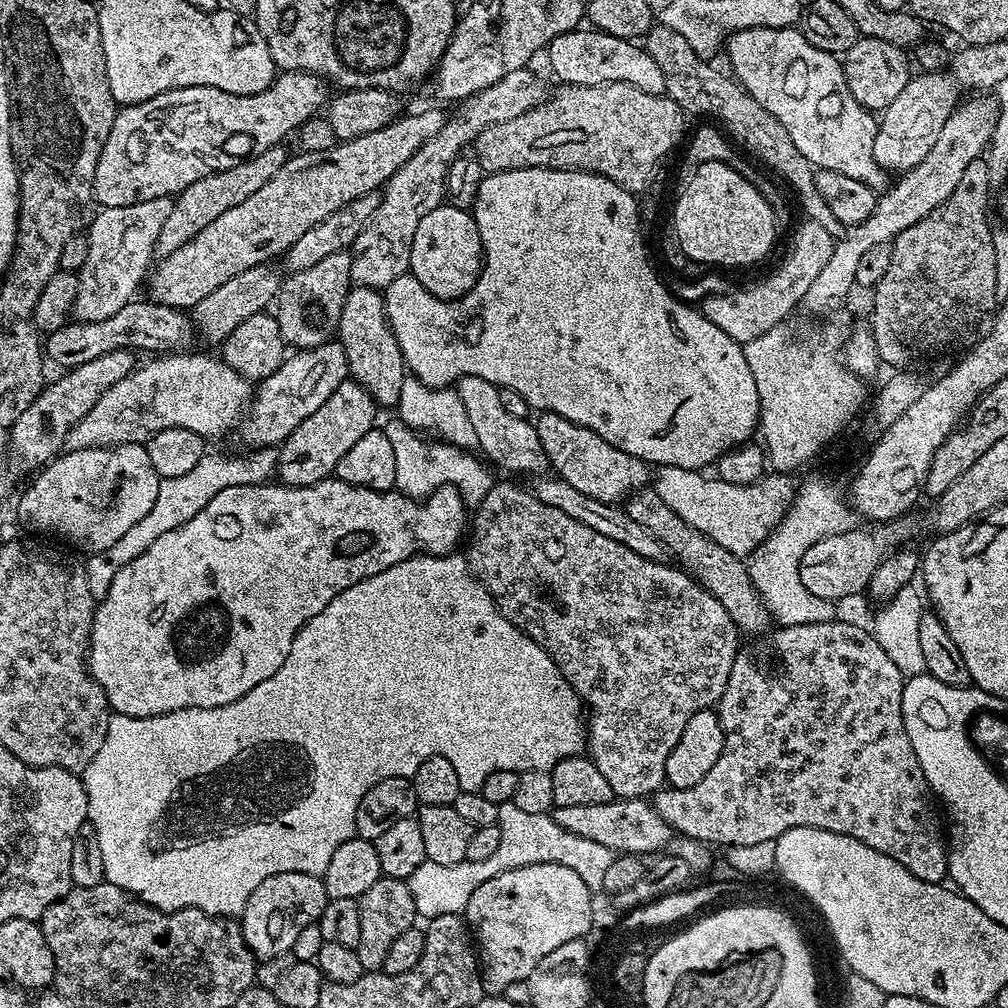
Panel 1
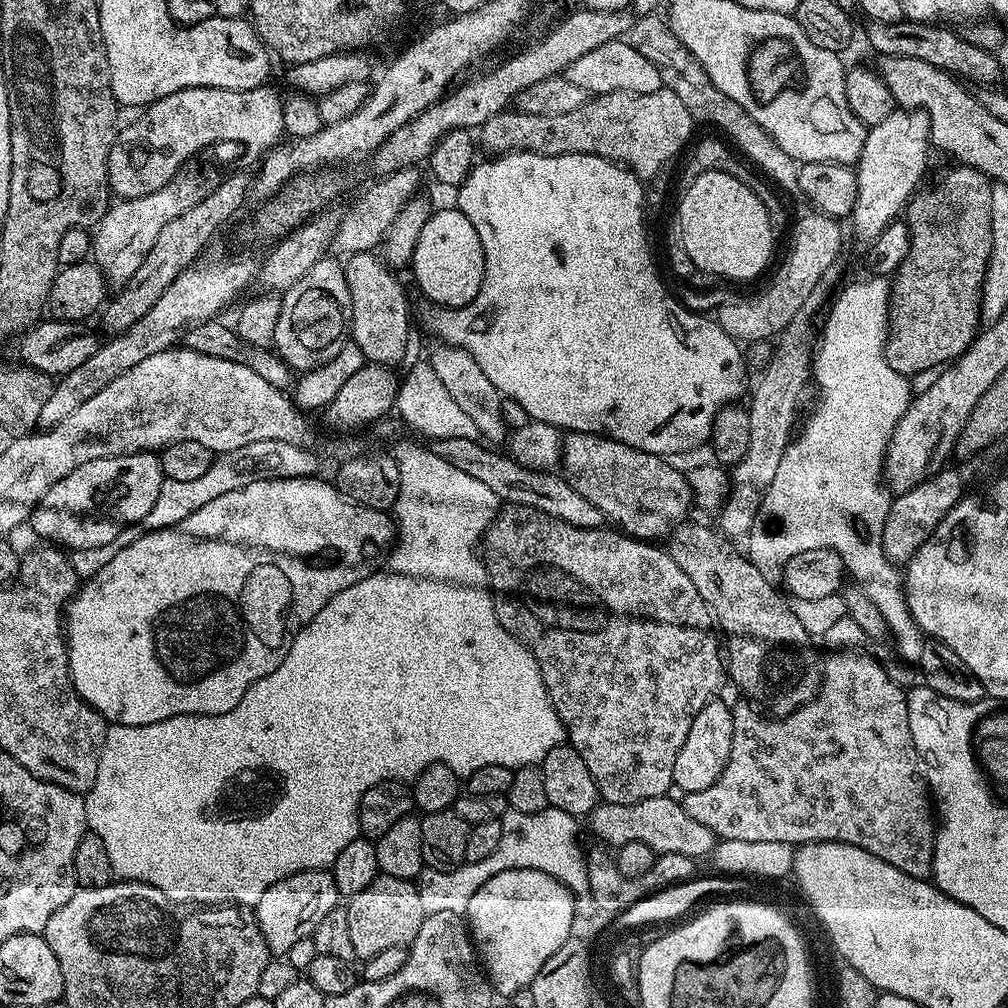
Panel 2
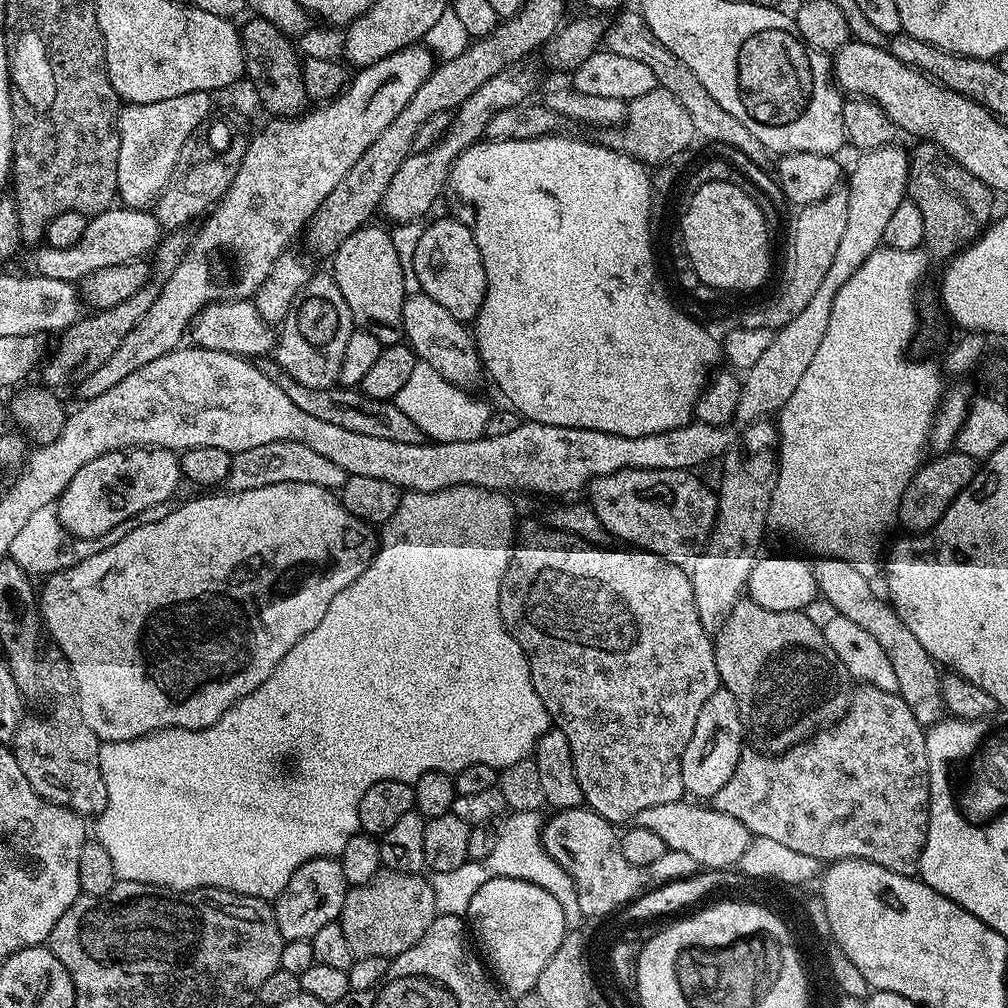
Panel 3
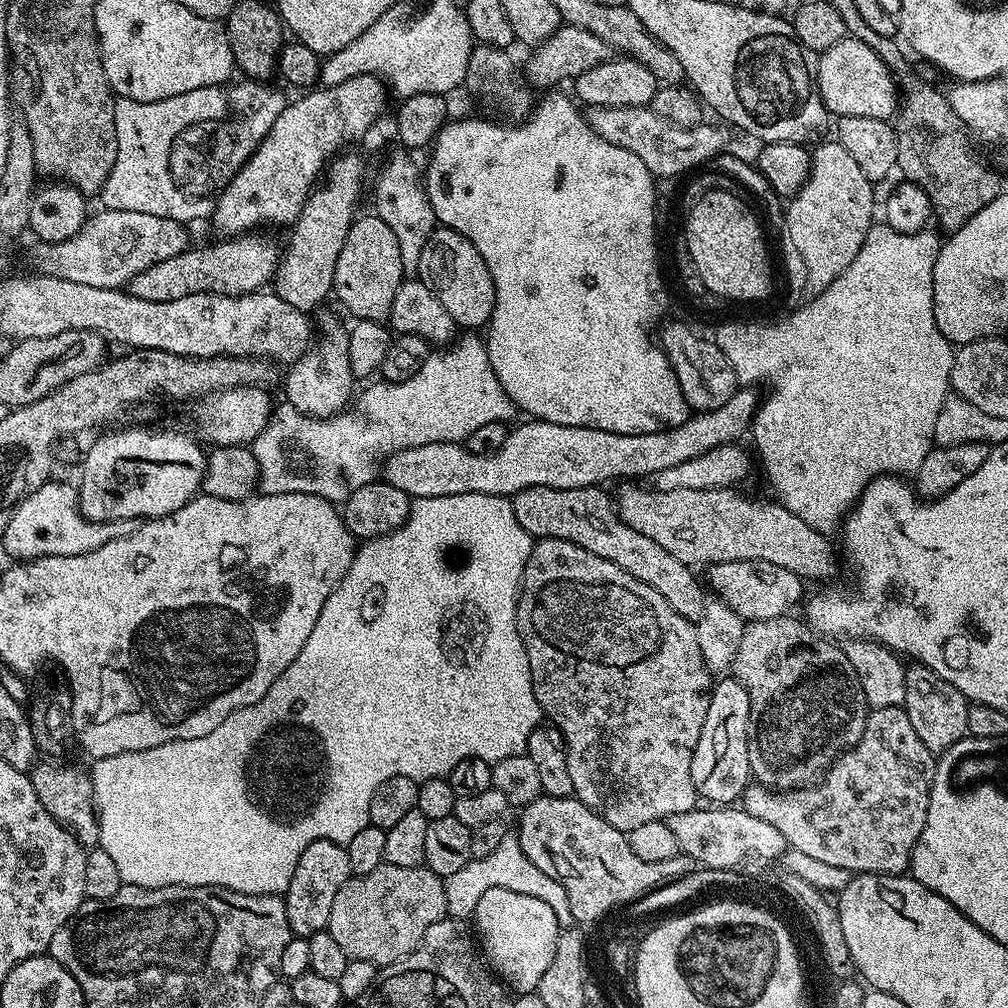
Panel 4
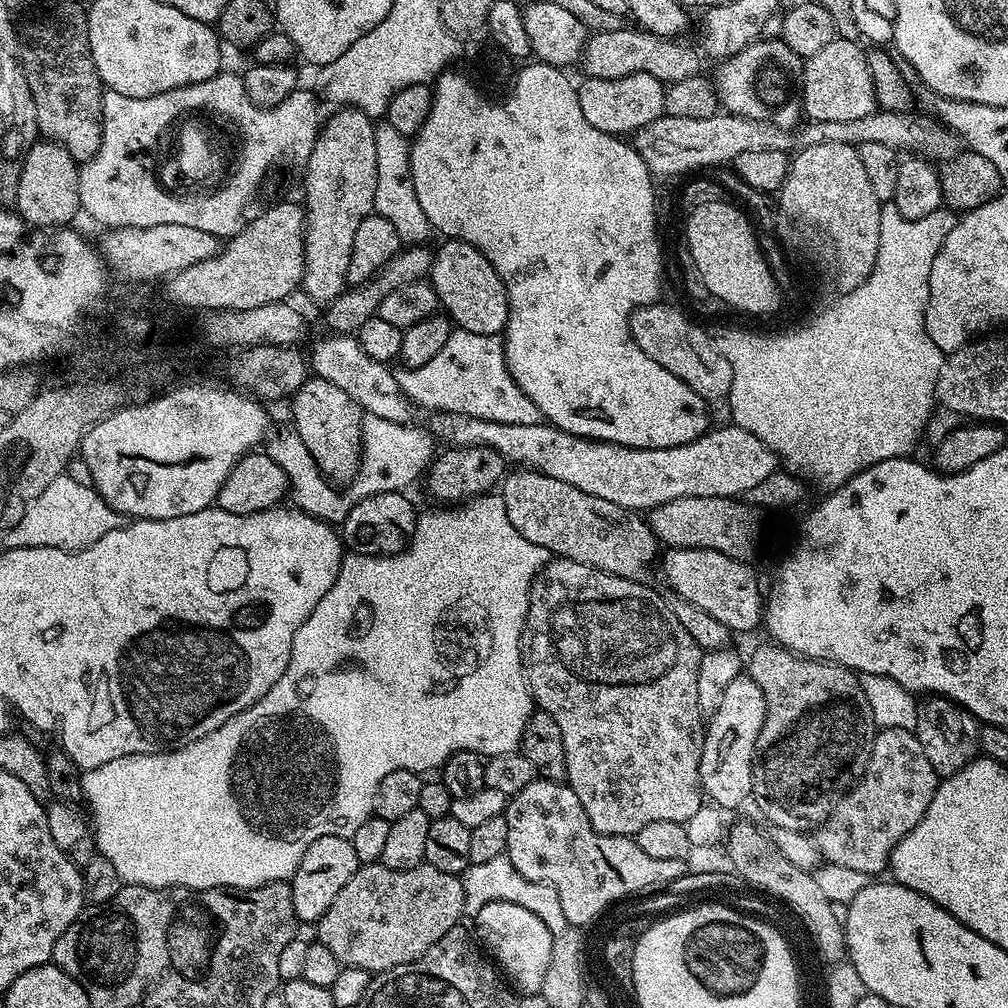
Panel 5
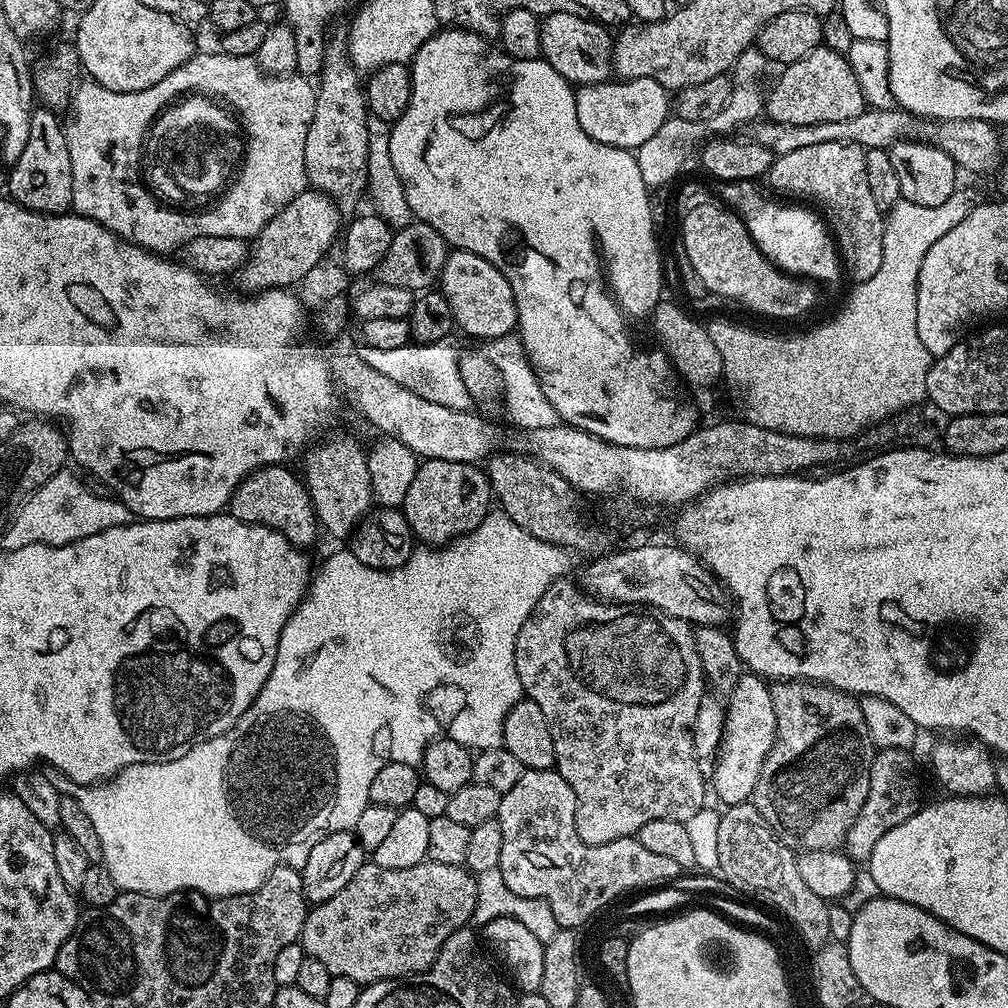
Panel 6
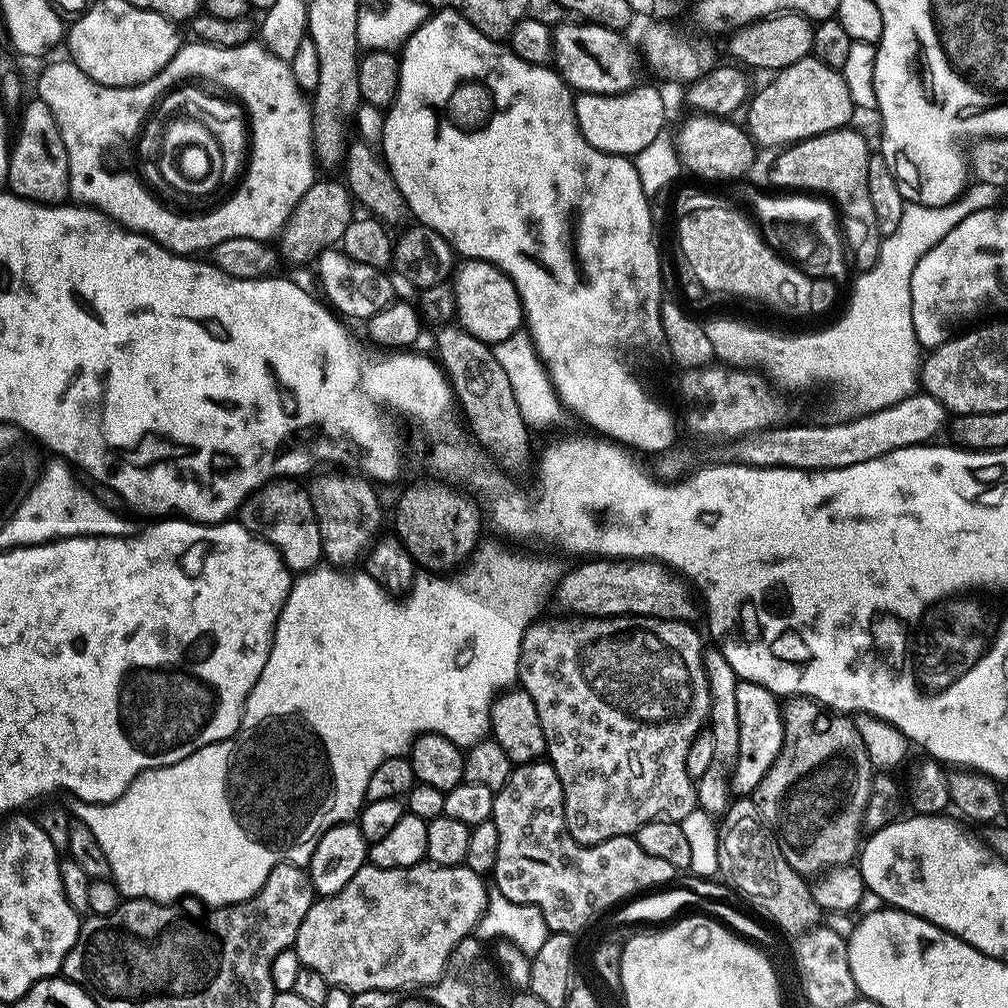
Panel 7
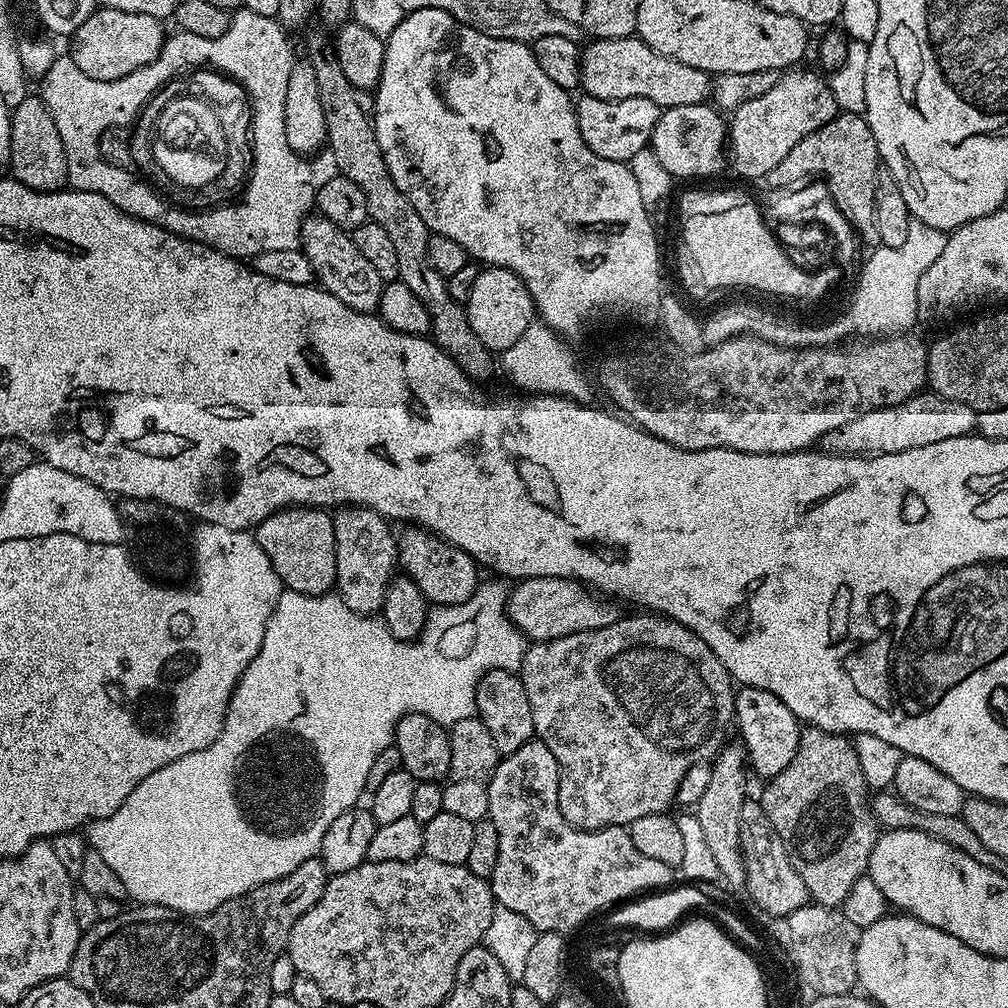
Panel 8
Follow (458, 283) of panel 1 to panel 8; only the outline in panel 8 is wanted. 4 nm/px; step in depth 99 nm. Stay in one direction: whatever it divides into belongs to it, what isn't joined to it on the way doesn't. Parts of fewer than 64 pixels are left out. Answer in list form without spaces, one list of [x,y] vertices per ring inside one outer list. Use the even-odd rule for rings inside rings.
[[[485,267],[474,278],[474,286],[470,289],[470,298],[468,299],[468,321],[470,330],[478,334],[478,338],[486,345],[488,351],[493,354],[502,354],[518,338],[522,338],[526,326],[534,323],[534,317],[537,315],[536,304],[530,298],[530,290],[508,268]]]

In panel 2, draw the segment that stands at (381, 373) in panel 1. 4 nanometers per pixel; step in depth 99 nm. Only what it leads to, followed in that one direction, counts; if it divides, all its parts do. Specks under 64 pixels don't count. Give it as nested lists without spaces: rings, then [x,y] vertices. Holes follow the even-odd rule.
[[[375,251],[359,252],[343,261],[346,274],[346,286],[350,286],[350,306],[352,307],[351,343],[362,350],[365,361],[369,364],[387,364],[400,366],[408,352],[408,296],[400,285],[395,271],[384,263]]]

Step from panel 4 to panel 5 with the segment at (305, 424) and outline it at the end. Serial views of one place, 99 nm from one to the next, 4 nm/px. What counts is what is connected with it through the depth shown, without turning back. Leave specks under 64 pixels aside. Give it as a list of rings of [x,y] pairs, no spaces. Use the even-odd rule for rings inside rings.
[[[456,328],[450,338],[446,338],[446,346],[442,346],[426,366],[401,367],[398,379],[401,390],[413,405],[433,408],[436,414],[469,416],[514,426],[530,426],[542,420],[538,406],[534,406],[534,402],[522,394],[518,382],[514,382],[506,366],[504,342],[500,336],[474,334]],[[365,415],[364,421],[360,423],[360,471],[343,490],[333,486],[328,477],[321,472],[320,467],[316,465],[316,459],[306,448],[306,442],[302,442],[295,430],[280,432],[272,441],[269,439],[266,451],[288,481],[291,503],[301,512],[336,526],[344,521],[348,511],[362,498],[370,494],[404,492],[416,479],[420,480],[425,475],[426,469],[434,459],[434,440],[429,433],[428,437],[422,429],[412,427],[411,423],[399,424],[386,418]]]

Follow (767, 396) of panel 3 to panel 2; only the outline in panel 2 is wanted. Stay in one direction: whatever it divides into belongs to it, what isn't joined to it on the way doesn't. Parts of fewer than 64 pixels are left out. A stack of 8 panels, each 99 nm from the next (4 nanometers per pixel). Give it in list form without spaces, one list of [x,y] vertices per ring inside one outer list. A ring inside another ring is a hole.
[[[893,110],[890,114],[890,118],[882,118],[882,122],[871,125],[868,128],[868,137],[866,142],[862,146],[862,154],[860,159],[856,161],[854,167],[856,169],[856,177],[858,178],[858,194],[856,195],[856,201],[854,202],[854,210],[850,217],[850,223],[852,228],[856,231],[856,236],[860,240],[865,242],[871,242],[878,238],[878,234],[882,234],[882,230],[886,230],[886,226],[893,223],[898,217],[905,211],[905,207],[910,199],[912,199],[914,193],[921,187],[920,179],[924,176],[924,171],[928,168],[928,152],[930,153],[930,141],[932,135],[930,134],[930,120],[925,112],[919,110]]]

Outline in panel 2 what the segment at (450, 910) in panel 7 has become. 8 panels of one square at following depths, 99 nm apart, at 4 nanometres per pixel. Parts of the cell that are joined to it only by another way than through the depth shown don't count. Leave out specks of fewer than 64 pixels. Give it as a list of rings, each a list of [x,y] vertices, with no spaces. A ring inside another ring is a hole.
[[[377,875],[366,890],[347,897],[346,919],[350,925],[350,939],[354,945],[356,960],[363,962],[390,946],[408,946],[422,930],[426,913],[422,910],[419,887],[411,880]]]

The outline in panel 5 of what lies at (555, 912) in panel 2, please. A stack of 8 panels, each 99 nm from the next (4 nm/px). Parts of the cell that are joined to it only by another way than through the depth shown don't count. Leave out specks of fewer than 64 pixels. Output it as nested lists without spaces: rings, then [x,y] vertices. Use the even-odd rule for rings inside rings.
[[[488,902],[478,910],[474,924],[475,939],[506,977],[507,983],[520,994],[540,992],[542,982],[546,982],[546,969],[550,967],[554,939],[546,922],[542,922],[538,914],[526,910],[526,906],[517,906],[514,902]]]

